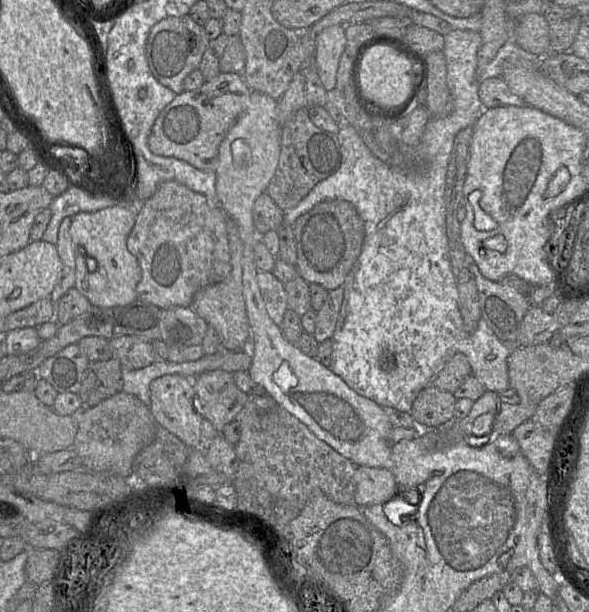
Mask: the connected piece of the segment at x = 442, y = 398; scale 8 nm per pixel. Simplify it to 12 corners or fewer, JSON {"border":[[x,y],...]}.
{"border":[[433,385],[413,402],[412,428],[454,420],[453,393]]}

